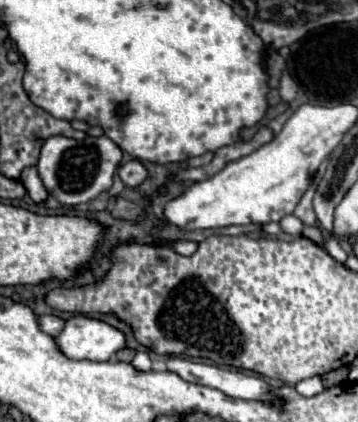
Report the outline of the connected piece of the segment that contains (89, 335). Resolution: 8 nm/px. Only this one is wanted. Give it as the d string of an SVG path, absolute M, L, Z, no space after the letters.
M72 316L56 338L58 348L72 360L110 360L126 346L126 336L118 328L90 316Z

